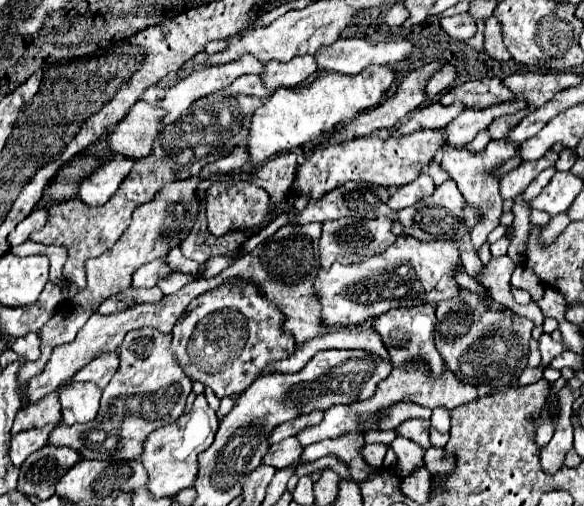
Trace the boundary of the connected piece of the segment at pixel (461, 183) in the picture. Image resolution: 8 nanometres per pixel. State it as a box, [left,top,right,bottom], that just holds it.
[440,141,508,249]

